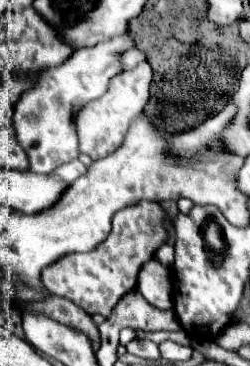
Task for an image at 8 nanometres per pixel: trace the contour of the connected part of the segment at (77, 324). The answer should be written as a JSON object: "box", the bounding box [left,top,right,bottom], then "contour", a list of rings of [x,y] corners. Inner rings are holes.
{"box":[27,297,99,349],"contour":[[[47,297],[41,303],[27,303],[27,307],[35,309],[35,311],[43,311],[49,317],[53,317],[59,323],[71,325],[73,329],[83,329],[87,333],[87,337],[91,337],[93,349],[99,349],[99,329],[93,323],[91,315],[83,313],[83,309],[79,309],[77,305],[73,305],[73,301],[67,301],[63,297]]]}

